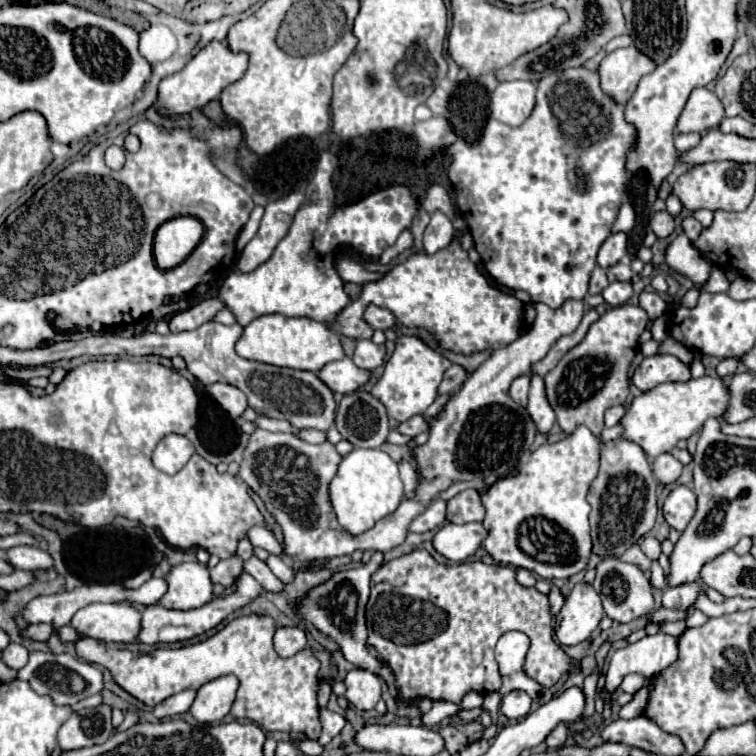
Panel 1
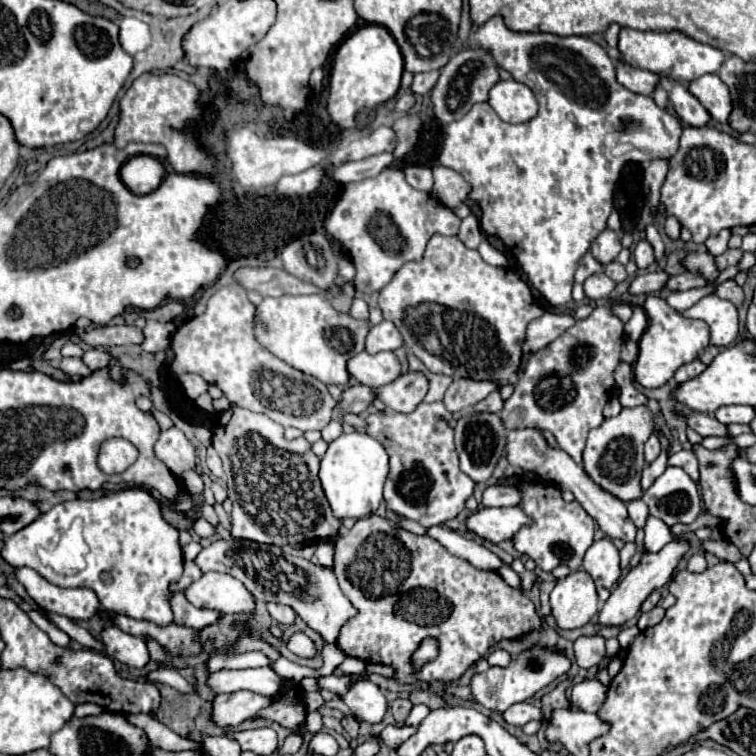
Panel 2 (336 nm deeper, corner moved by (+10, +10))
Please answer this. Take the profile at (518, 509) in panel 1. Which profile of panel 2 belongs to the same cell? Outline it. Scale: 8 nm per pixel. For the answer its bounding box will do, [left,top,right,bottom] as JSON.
[512,482,594,572]

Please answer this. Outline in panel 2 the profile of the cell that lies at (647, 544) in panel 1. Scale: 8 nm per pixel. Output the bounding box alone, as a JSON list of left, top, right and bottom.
[506,428,638,542]

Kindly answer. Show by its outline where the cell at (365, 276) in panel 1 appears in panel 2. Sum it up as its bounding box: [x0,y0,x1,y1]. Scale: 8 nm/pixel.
[406,166,434,192]

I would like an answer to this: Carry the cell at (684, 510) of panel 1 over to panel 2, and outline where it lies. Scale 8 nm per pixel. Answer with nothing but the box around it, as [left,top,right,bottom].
[642,466,700,526]

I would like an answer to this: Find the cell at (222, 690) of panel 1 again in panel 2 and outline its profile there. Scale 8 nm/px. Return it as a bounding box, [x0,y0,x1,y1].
[208,692,270,728]

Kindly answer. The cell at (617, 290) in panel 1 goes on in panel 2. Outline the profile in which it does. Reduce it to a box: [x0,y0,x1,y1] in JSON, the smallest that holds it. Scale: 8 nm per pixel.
[584,274,614,298]

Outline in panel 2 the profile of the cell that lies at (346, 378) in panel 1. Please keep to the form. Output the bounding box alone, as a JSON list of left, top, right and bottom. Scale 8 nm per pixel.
[346,352,400,386]

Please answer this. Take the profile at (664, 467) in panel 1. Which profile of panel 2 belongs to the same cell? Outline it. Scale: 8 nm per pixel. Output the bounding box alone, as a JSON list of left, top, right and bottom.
[644,436,660,464]

